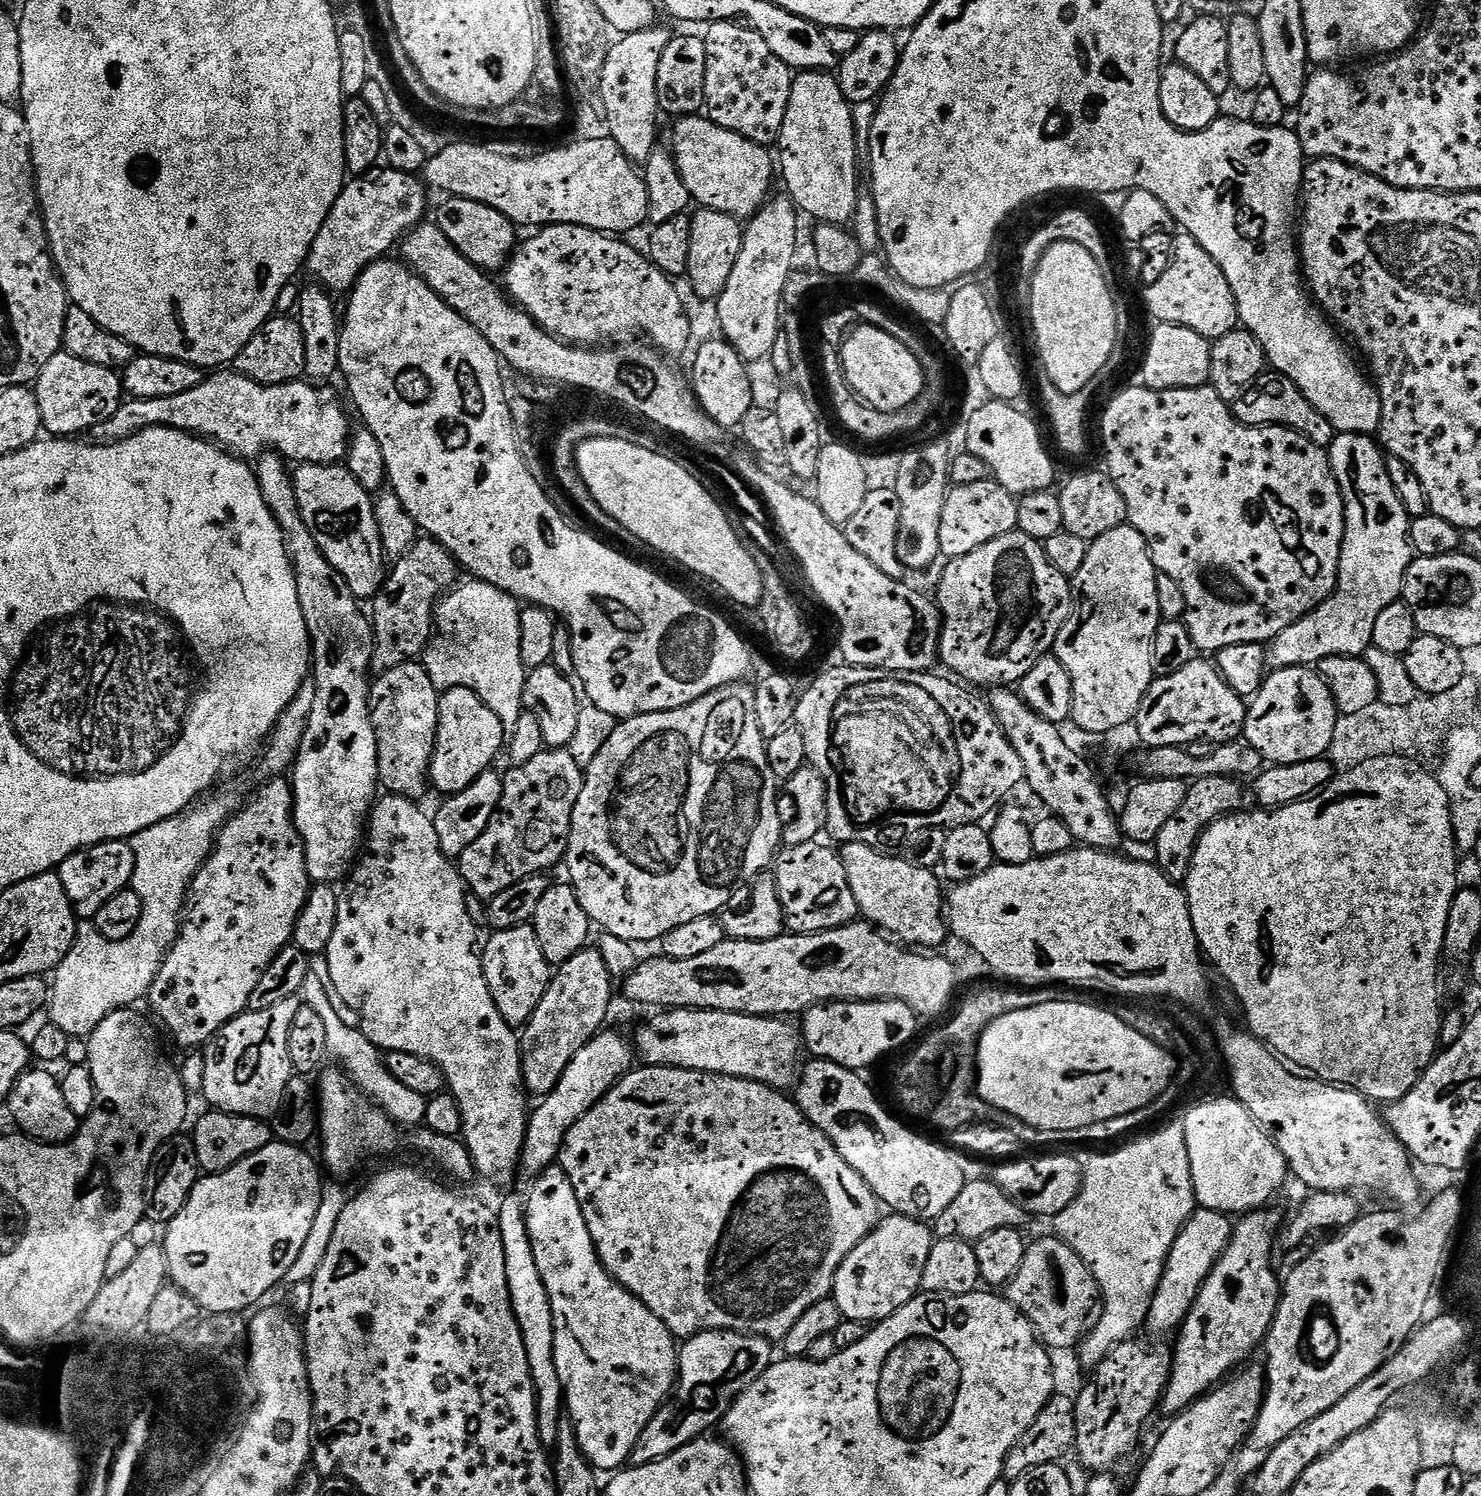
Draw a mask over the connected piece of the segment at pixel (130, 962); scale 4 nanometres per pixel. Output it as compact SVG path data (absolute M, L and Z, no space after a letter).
M240 784L237 788L228 788L225 792L216 793L210 800L203 799L195 806L171 816L168 820L158 822L130 838L134 850L134 874L131 889L142 898L142 922L138 922L138 930L130 938L108 940L96 929L95 923L80 922L76 926L76 937L60 965L54 969L50 980L50 999L46 1005L50 1022L58 1026L58 1030L66 1030L70 1038L87 1038L93 1030L112 1012L119 1008L135 1005L135 1000L143 1001L148 995L150 986L164 965L164 955L172 949L176 933L180 931L180 919L188 898L188 889L198 870L216 845L216 838L224 828L224 823L241 808L250 796L250 788Z

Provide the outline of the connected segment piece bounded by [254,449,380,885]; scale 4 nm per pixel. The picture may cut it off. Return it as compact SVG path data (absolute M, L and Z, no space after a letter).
M268 449L261 452L254 460L254 471L256 473L256 481L259 484L259 490L262 491L263 501L266 502L268 509L275 516L275 520L279 524L279 528L283 532L284 541L287 544L287 552L292 560L292 568L295 570L295 581L298 582L298 602L302 606L302 618L306 618L306 630L308 637L312 639L312 659L314 661L310 672L316 682L316 693L312 696L312 709L308 715L308 725L306 726L306 734L300 743L300 750L296 754L296 762L290 769L290 783L292 785L292 817L296 823L298 834L304 843L304 853L306 854L306 870L308 871L309 881L317 884L335 885L336 880L343 881L349 875L350 869L353 867L354 861L358 856L358 849L362 844L362 837L366 832L366 821L372 811L372 805L377 799L378 785L380 784L380 771L378 770L378 742L376 741L376 728L372 724L372 705L370 703L370 673L372 672L372 651L374 650L374 638L372 637L372 621L362 609L361 601L357 600L354 593L350 590L350 586L346 584L346 580L329 562L320 550L318 544L314 540L314 536L310 533L310 528L306 526L305 520L301 516L301 510L298 506L297 494L293 488L293 475L291 474L289 465L284 457Z

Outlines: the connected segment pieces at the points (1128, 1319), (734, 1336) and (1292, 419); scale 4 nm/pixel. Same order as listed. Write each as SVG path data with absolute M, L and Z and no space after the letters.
M1183 1123L1168 1124L1161 1132L1152 1132L1109 1156L1096 1156L1084 1164L1084 1184L1080 1187L1078 1198L1074 1198L1074 1202L1070 1202L1070 1206L1054 1218L1055 1235L1069 1244L1082 1262L1086 1262L1100 1287L1100 1299L1104 1301L1100 1321L1078 1345L1082 1367L1094 1370L1119 1344L1133 1339L1139 1333L1136 1331L1145 1327L1152 1299L1156 1297L1164 1273L1166 1258L1185 1222L1197 1207Z
M700 1332L697 1336L687 1337L678 1348L676 1386L671 1396L664 1401L664 1405L656 1411L654 1418L650 1418L650 1422L642 1430L640 1443L632 1451L629 1465L631 1467L650 1465L660 1457L668 1456L674 1450L686 1446L690 1441L699 1440L705 1434L711 1433L708 1431L723 1421L737 1396L741 1396L755 1380L762 1378L762 1374L766 1374L768 1367L774 1363L772 1348L774 1348L773 1341L745 1332Z
M1275 370L1265 371L1264 375L1257 378L1255 384L1248 387L1246 394L1242 394L1242 398L1235 400L1230 407L1236 419L1243 424L1249 424L1255 428L1261 426L1292 428L1325 450L1338 435L1336 427L1329 422L1326 414L1318 414L1318 410L1314 410L1314 406L1306 402L1306 394L1298 390L1296 383Z

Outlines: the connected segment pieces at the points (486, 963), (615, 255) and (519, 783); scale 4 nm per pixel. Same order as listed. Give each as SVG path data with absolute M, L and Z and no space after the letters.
M531 924L514 926L514 930L492 932L489 940L482 944L480 961L486 978L486 986L490 990L490 998L494 998L494 1006L498 1006L498 1014L513 1026L523 1026L538 1009L542 996L554 975L553 965L542 954L542 946L538 946L538 934Z
M550 224L539 229L537 236L532 236L528 241L521 243L519 247L513 251L510 259L507 261L506 267L503 269L502 279L503 287L506 289L507 295L524 311L530 314L530 318L534 318L534 322L539 328L545 328L549 334L555 336L557 340L563 340L569 344L577 346L592 346L597 342L608 342L615 332L620 332L624 328L624 324L633 324L636 328L641 328L645 332L643 335L655 347L663 350L665 353L673 354L679 348L684 348L688 344L688 339L692 336L692 324L688 321L688 316L684 313L684 304L680 301L680 292L675 288L673 277L667 276L662 270L658 270L652 261L647 259L643 251L640 252L636 248L631 248L627 244L627 239L617 238L615 235L606 232L595 232L589 228L582 226L574 226L573 224Z
M549 747L534 754L530 762L509 767L503 773L501 801L489 825L458 859L467 891L486 902L502 890L510 890L522 878L547 873L568 855L574 806L582 794L585 769L571 757L567 747Z

